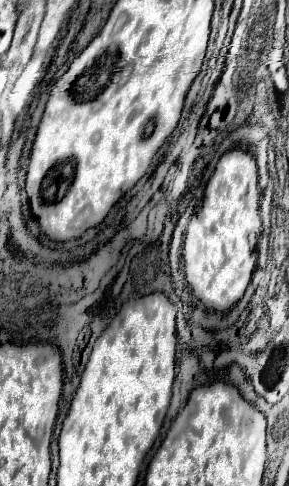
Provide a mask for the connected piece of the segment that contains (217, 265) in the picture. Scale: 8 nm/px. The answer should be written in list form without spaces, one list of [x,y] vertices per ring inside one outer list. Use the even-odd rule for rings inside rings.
[[[232,148],[210,176],[202,208],[190,218],[184,234],[184,272],[200,302],[218,312],[230,310],[244,294],[256,268],[256,238],[260,234],[260,186],[254,156]]]

